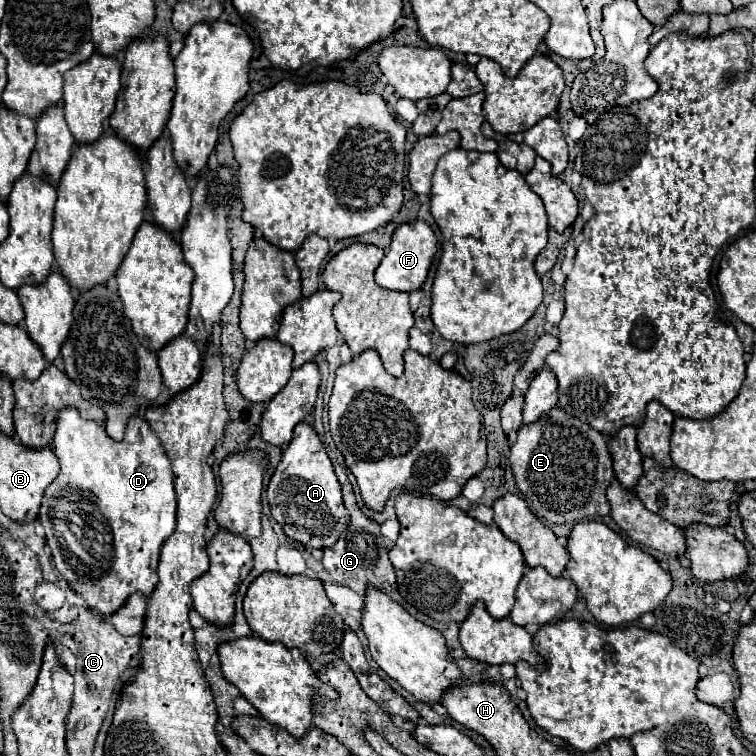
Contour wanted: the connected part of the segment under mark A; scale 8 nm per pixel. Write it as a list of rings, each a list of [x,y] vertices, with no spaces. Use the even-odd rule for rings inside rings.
[[[305,422],[297,424],[293,440],[283,450],[281,462],[267,486],[267,500],[271,514],[281,524],[285,536],[307,548],[333,546],[349,526],[349,512],[341,500],[339,480],[313,426]]]

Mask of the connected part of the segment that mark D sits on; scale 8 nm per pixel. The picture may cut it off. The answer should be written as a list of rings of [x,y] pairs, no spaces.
[[[65,408],[61,414],[59,414],[59,420],[57,420],[57,432],[55,432],[55,438],[53,438],[53,452],[55,456],[59,458],[59,464],[61,464],[61,474],[53,480],[53,484],[45,490],[45,496],[43,496],[43,504],[41,504],[41,512],[39,512],[39,522],[43,524],[45,528],[45,540],[47,540],[47,546],[51,548],[51,556],[53,556],[53,564],[55,568],[59,570],[59,574],[67,580],[67,584],[71,586],[73,592],[81,594],[87,608],[99,612],[103,618],[109,618],[111,614],[115,614],[127,600],[131,594],[135,592],[141,592],[145,596],[149,596],[153,592],[153,588],[157,586],[157,562],[159,562],[159,550],[161,550],[161,544],[173,534],[175,530],[175,490],[173,490],[173,474],[171,474],[171,464],[165,456],[165,450],[161,448],[161,442],[157,440],[155,432],[149,428],[149,424],[139,418],[139,416],[133,416],[127,424],[127,432],[125,432],[125,440],[121,442],[115,442],[107,436],[105,428],[99,424],[99,422],[91,422],[91,420],[83,420],[81,414],[75,410],[75,408]]]

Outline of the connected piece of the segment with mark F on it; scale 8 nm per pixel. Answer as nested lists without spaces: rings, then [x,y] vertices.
[[[413,220],[413,222],[401,224],[401,226],[397,226],[391,246],[375,272],[375,282],[387,290],[399,290],[399,292],[419,290],[423,286],[423,282],[427,280],[435,252],[437,252],[437,238],[433,234],[433,230],[429,228],[429,224],[425,224],[423,220]]]

